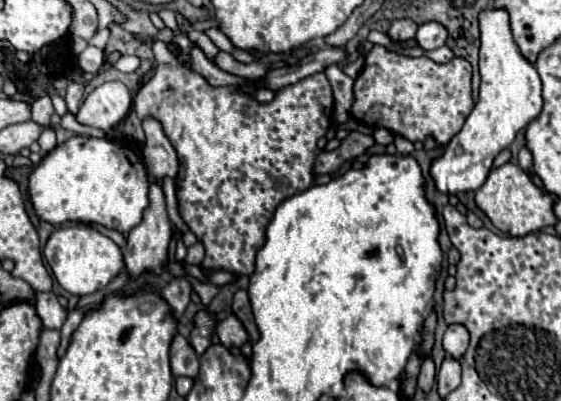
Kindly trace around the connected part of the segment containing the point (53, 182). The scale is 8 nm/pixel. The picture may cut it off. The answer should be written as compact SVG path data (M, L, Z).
M72 137L52 149L32 171L28 179L28 193L38 219L50 225L62 225L66 221L98 223L108 229L128 233L142 221L142 213L148 207L148 177L142 159L122 143L96 137Z

